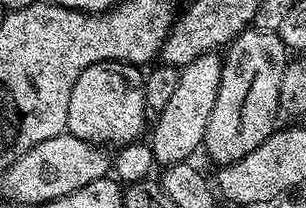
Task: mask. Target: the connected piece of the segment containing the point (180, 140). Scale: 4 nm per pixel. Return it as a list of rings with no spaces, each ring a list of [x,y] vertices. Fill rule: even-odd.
[[[211,52],[200,55],[186,63],[178,76],[178,89],[166,103],[166,108],[159,111],[156,127],[152,130],[150,145],[154,152],[156,166],[163,168],[179,162],[187,162],[192,153],[203,147],[206,136],[206,124],[210,120],[210,111],[214,109],[214,100],[218,96],[220,77],[222,76],[222,58],[219,53]]]

